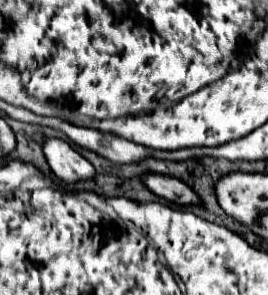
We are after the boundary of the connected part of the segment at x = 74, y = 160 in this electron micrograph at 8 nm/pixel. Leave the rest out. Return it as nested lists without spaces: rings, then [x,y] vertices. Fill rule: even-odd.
[[[48,139],[44,143],[44,155],[54,175],[64,183],[78,183],[84,179],[94,179],[96,175],[90,161],[86,161],[62,139]]]

